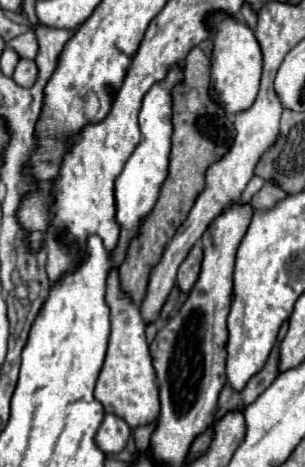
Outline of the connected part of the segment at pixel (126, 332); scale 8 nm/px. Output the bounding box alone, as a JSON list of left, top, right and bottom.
[96,269,160,429]

